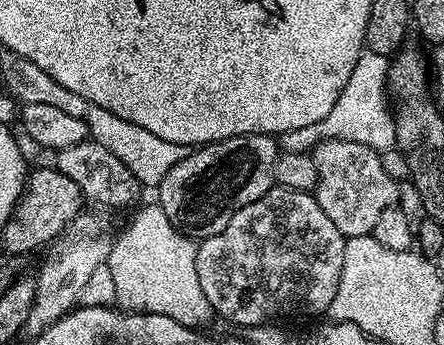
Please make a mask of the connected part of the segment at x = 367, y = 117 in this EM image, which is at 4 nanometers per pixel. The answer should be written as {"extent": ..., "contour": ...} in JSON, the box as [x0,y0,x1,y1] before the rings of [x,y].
{"extent":[277,49,397,156],"contour":[[[363,49],[360,60],[356,60],[356,68],[352,68],[352,76],[349,78],[348,84],[344,84],[344,92],[340,92],[340,100],[336,100],[336,104],[332,104],[332,112],[328,112],[328,116],[324,116],[324,120],[320,120],[316,124],[308,124],[308,128],[285,130],[277,135],[279,151],[286,153],[287,150],[291,156],[297,156],[313,151],[314,147],[325,138],[368,144],[368,148],[379,152],[395,149],[397,129],[394,126],[392,102],[388,97],[387,73],[387,55]]]}

